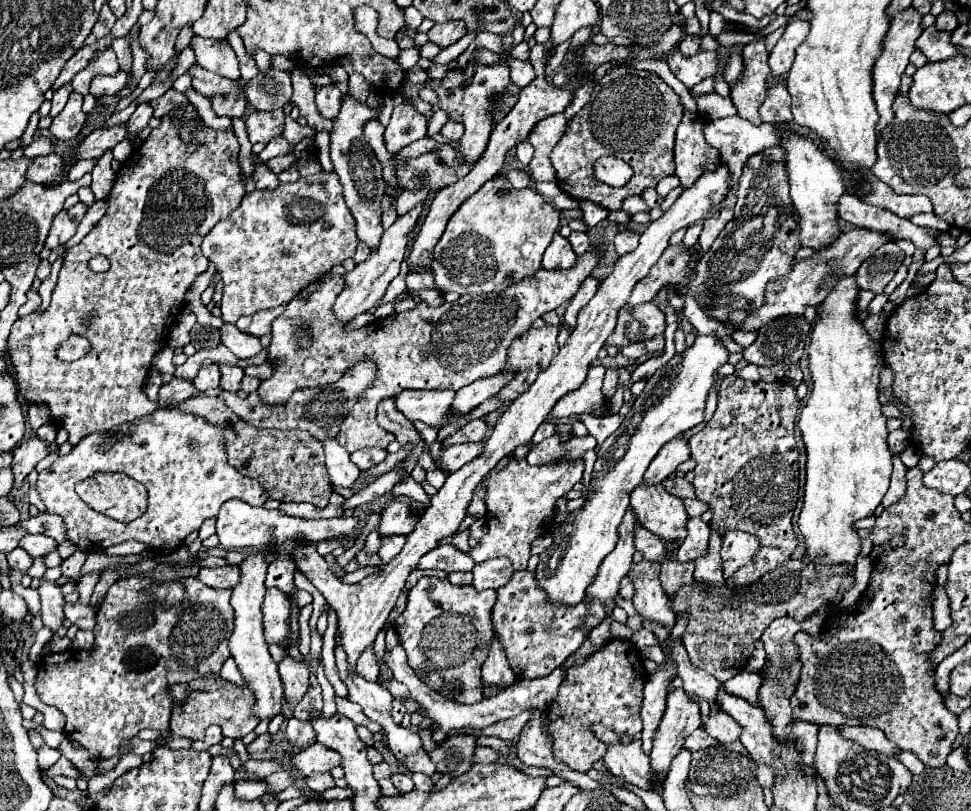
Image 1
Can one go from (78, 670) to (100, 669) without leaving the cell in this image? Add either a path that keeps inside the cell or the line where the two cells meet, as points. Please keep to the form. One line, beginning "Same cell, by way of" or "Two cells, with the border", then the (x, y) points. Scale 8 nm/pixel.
Same cell, by way of (87, 668)

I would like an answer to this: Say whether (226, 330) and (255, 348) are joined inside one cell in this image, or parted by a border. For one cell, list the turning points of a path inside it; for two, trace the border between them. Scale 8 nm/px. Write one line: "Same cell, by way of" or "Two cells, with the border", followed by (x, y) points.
Same cell, by way of (240, 340)

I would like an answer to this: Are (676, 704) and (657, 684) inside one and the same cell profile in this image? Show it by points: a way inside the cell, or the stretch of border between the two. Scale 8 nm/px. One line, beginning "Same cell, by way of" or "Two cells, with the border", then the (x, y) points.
Two cells, with the border (649, 755), (653, 747), (655, 730), (659, 727), (666, 710), (668, 694)

